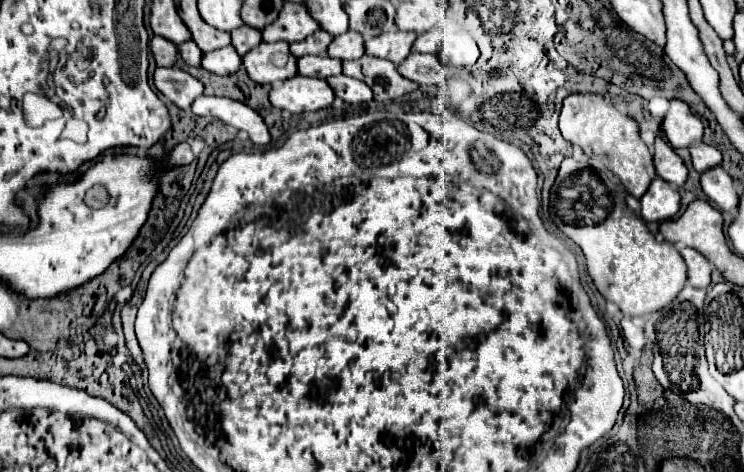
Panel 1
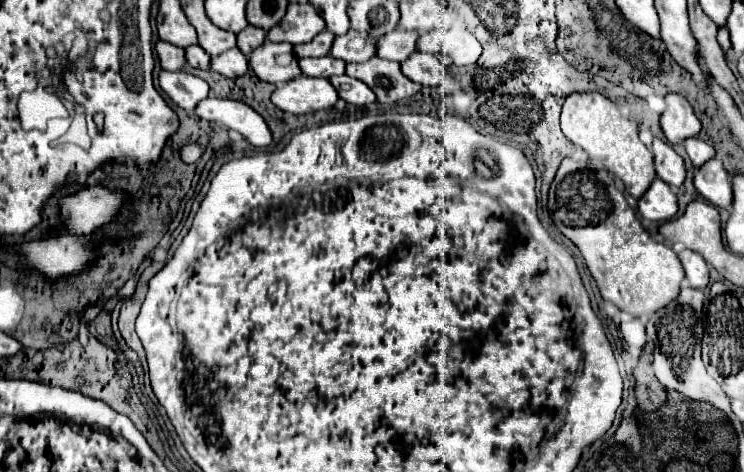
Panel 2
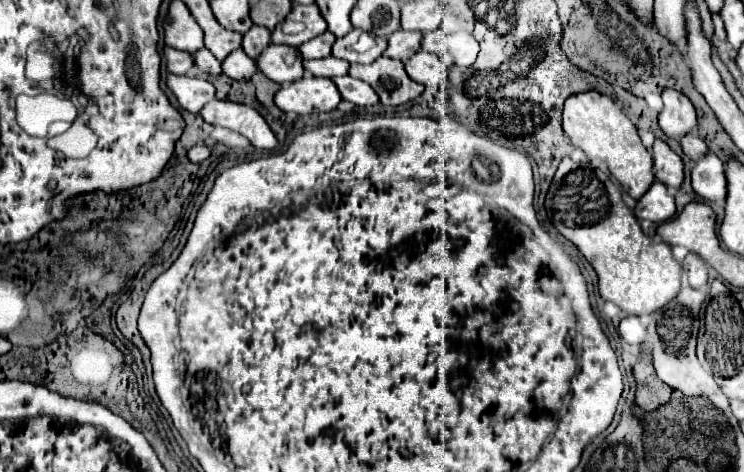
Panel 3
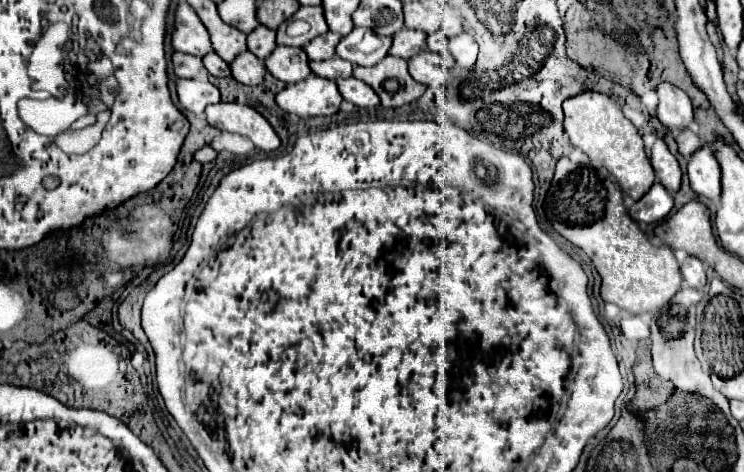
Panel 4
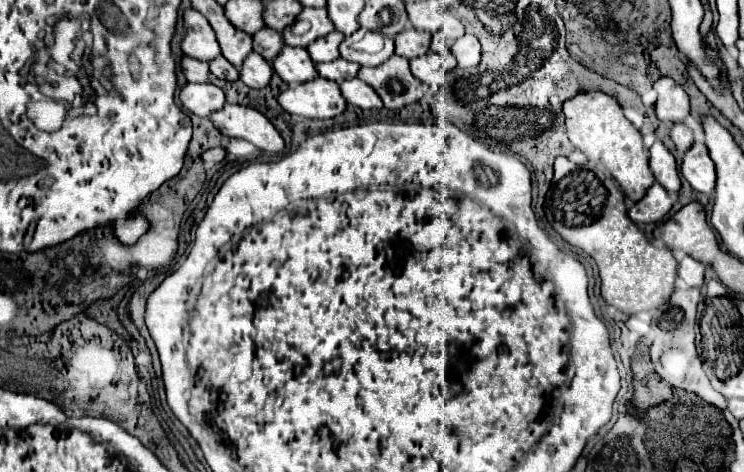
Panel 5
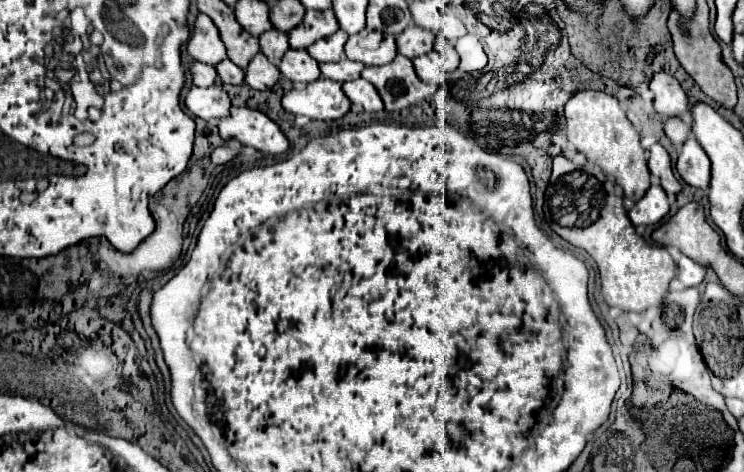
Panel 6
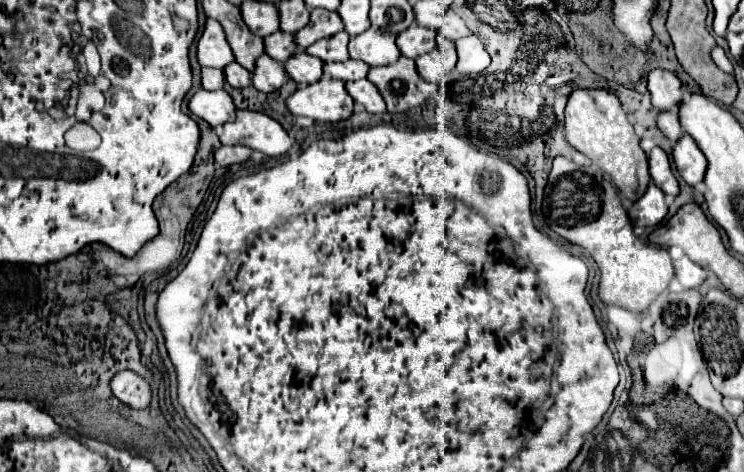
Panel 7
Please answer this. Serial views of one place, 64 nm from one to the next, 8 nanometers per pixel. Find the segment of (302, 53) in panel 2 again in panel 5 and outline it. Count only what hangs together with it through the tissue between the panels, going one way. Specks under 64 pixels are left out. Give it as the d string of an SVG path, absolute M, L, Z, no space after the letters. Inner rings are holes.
M330 32L330 34L314 40L306 50L310 52L310 58L314 62L330 62L340 56L338 46L342 40L344 40L344 36L340 36L340 32Z

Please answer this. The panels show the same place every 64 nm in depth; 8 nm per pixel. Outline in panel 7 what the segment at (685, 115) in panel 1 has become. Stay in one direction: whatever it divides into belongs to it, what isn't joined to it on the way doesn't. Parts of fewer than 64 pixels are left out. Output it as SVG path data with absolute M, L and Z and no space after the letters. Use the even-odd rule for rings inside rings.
M652 70L648 74L648 92L652 96L652 106L658 112L676 110L682 102L682 84L668 70Z

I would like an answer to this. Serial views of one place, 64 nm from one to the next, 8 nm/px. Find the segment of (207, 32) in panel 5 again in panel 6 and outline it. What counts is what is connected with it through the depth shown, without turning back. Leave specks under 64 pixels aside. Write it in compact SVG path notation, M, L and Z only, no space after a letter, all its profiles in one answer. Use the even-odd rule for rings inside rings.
M204 14L196 16L194 30L192 30L192 36L188 38L186 50L194 60L212 64L212 66L228 58L224 52L224 44L220 44L220 34L216 32L212 20L208 20L208 16Z

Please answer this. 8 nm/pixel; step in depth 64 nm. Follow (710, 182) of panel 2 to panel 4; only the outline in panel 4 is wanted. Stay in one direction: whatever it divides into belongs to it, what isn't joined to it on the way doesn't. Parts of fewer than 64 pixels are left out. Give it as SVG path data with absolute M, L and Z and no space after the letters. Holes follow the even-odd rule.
M706 144L692 154L688 162L688 176L690 176L690 186L696 194L710 198L712 202L720 200L722 184L720 184L720 164L716 162L716 156L712 148Z

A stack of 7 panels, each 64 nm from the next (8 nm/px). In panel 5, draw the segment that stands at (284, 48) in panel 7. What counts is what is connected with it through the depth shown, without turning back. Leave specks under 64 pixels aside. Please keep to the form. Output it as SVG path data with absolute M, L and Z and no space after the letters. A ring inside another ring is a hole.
M260 28L254 36L252 36L252 40L254 40L254 52L258 52L264 60L272 60L280 50L282 50L282 36L280 36L280 32L276 32L276 30L272 30L272 28Z

